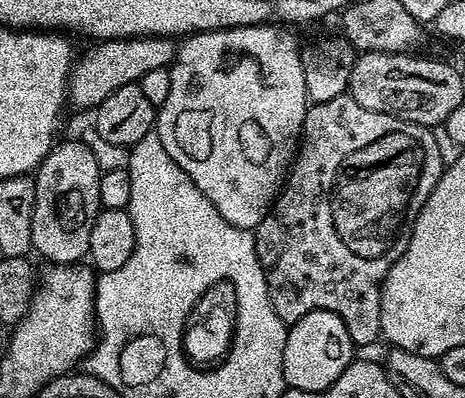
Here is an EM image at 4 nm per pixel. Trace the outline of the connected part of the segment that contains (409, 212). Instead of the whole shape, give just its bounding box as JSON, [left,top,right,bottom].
[254,93,444,347]

